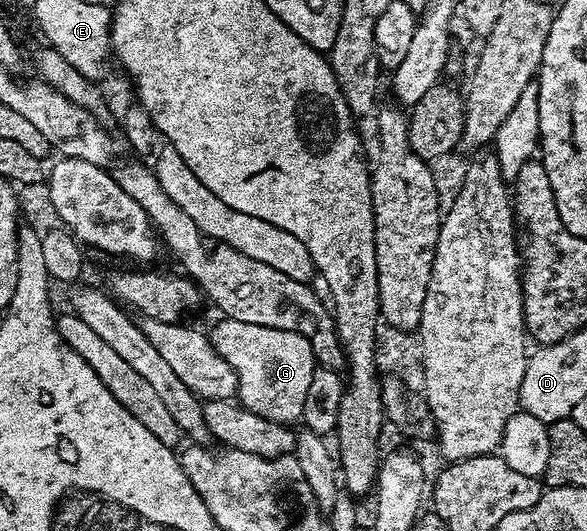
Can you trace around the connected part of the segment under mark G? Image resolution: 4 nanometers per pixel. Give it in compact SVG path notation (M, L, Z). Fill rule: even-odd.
M223 317L208 330L212 348L238 373L237 401L246 410L264 416L269 422L294 424L302 417L308 383L316 369L314 353L308 340L291 330L264 328L244 320Z

